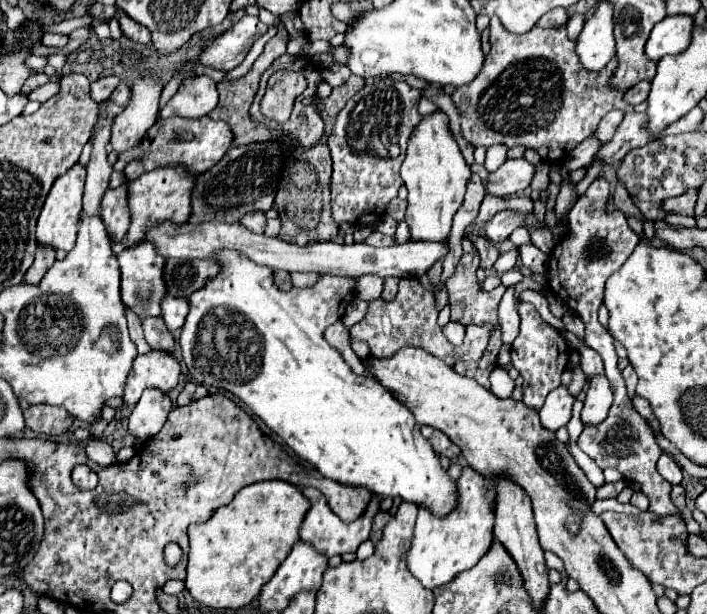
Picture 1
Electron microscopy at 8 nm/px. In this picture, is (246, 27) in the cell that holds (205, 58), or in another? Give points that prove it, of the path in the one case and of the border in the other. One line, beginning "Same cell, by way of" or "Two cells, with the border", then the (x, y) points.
Same cell, by way of (238, 41)

